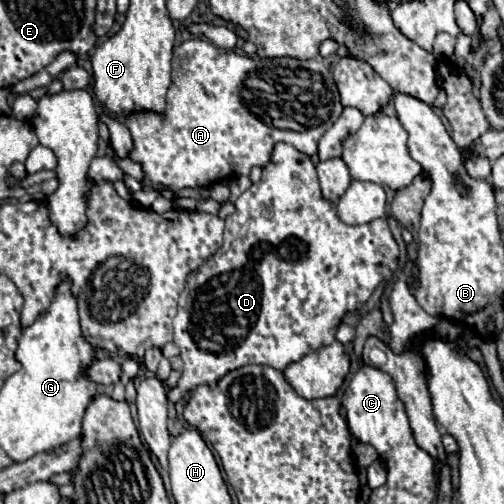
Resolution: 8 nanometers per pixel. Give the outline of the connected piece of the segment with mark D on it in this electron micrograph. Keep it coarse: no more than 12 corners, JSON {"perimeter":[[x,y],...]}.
{"perimeter":[[276,144],[188,278],[168,398],[328,346],[398,268]]}

